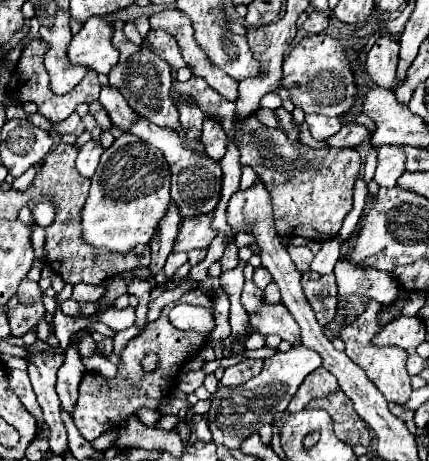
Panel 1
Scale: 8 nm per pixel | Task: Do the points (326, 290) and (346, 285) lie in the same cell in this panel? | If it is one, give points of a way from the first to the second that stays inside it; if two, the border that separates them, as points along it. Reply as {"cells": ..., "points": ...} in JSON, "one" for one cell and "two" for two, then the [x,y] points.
{"cells":"two","points":[[324,327],[335,317],[338,304],[337,285],[334,274]]}

